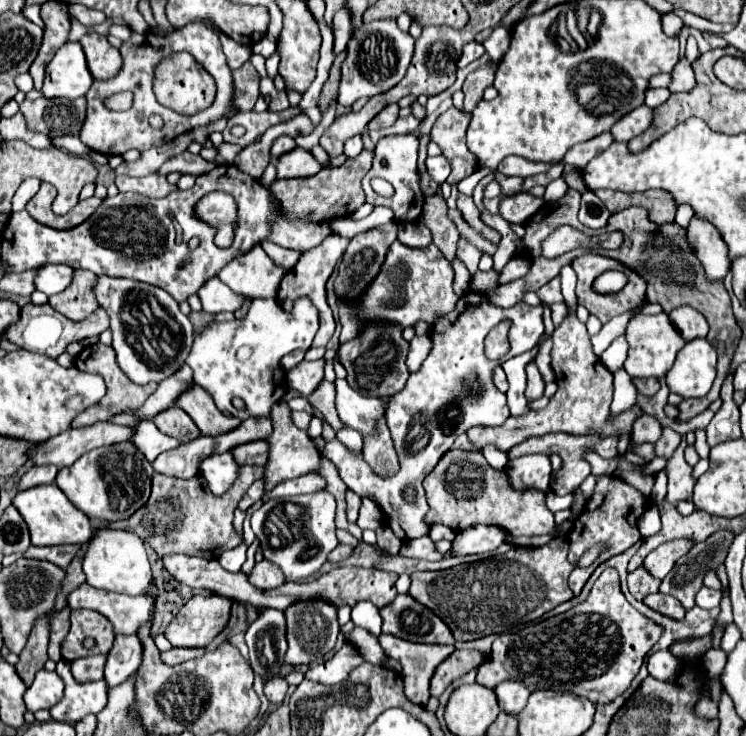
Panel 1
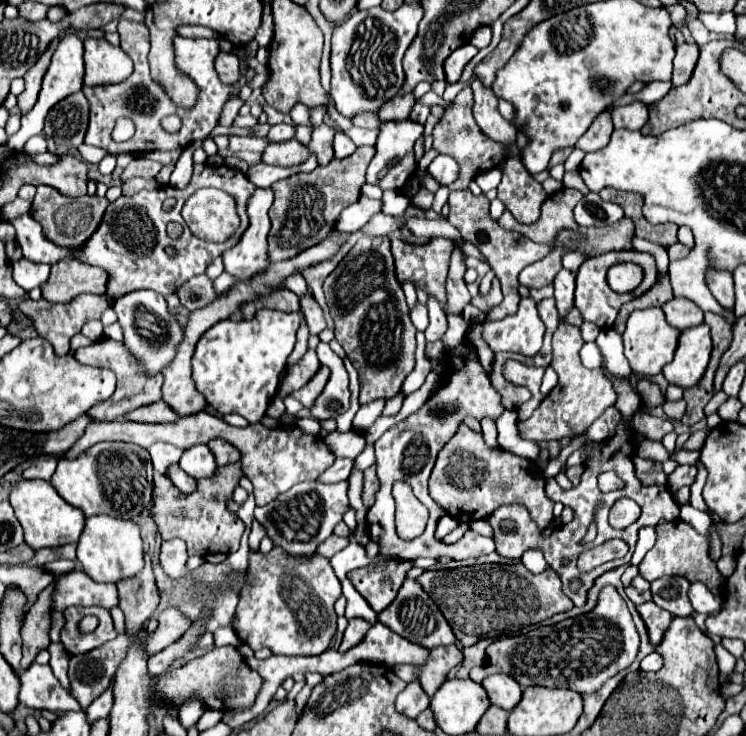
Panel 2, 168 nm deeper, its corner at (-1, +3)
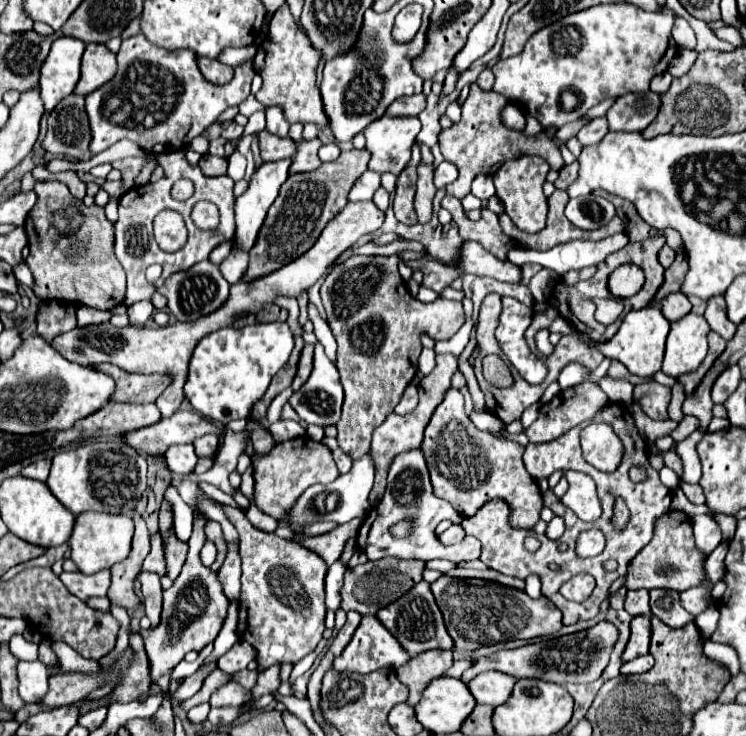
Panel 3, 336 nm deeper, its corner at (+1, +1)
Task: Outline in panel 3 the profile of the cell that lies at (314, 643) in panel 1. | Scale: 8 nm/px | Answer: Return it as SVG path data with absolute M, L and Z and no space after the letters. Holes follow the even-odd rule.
M225 506L225 512L239 532L239 554L243 560L241 602L237 636L257 650L257 662L265 668L283 662L299 662L315 650L325 630L325 574L327 564L301 544L251 526L241 510Z

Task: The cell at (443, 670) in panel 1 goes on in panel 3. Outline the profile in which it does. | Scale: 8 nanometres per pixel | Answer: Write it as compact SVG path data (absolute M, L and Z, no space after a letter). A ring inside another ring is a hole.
M427 650L411 658L401 668L397 668L397 678L409 688L407 704L415 706L421 698L423 688L437 676L443 676L445 670L451 668L451 664L453 664L451 650Z

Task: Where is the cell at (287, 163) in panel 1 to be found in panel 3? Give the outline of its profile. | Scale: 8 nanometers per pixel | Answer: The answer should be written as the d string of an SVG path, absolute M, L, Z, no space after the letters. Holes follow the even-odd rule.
M261 130L257 136L259 136L259 150L261 150L263 162L293 158L293 154L297 150L297 144L291 138L281 138L267 130Z

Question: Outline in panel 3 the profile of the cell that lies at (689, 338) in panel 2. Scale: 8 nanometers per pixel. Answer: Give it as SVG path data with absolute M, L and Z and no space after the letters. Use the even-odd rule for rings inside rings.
M689 312L685 318L671 322L667 336L667 348L663 358L663 372L679 378L681 374L697 370L707 356L709 324L703 316Z

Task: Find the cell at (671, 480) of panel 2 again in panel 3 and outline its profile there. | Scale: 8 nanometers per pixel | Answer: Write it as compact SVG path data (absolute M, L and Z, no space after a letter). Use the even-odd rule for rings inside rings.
M683 482L681 490L689 498L691 504L705 504L705 496L703 496L703 490L701 490L699 484L687 484L687 482Z

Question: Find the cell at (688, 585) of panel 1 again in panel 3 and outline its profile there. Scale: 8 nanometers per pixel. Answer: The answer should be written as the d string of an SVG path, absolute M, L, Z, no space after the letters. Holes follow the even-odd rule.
M651 590L651 612L669 628L683 628L693 622L693 616L679 604L679 592L675 590Z

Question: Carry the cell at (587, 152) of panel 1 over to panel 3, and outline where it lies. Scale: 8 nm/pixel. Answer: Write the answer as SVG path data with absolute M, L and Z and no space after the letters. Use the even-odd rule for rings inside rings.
M595 118L595 120L587 122L587 124L577 132L577 138L579 138L581 146L591 146L591 144L597 144L607 132L609 132L609 128L607 128L607 118Z

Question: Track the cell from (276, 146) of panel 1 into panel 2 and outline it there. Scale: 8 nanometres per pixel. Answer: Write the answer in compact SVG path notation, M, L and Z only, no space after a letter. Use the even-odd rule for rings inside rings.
M275 124L271 126L267 140L269 142L287 142L295 136L295 126L293 124Z

